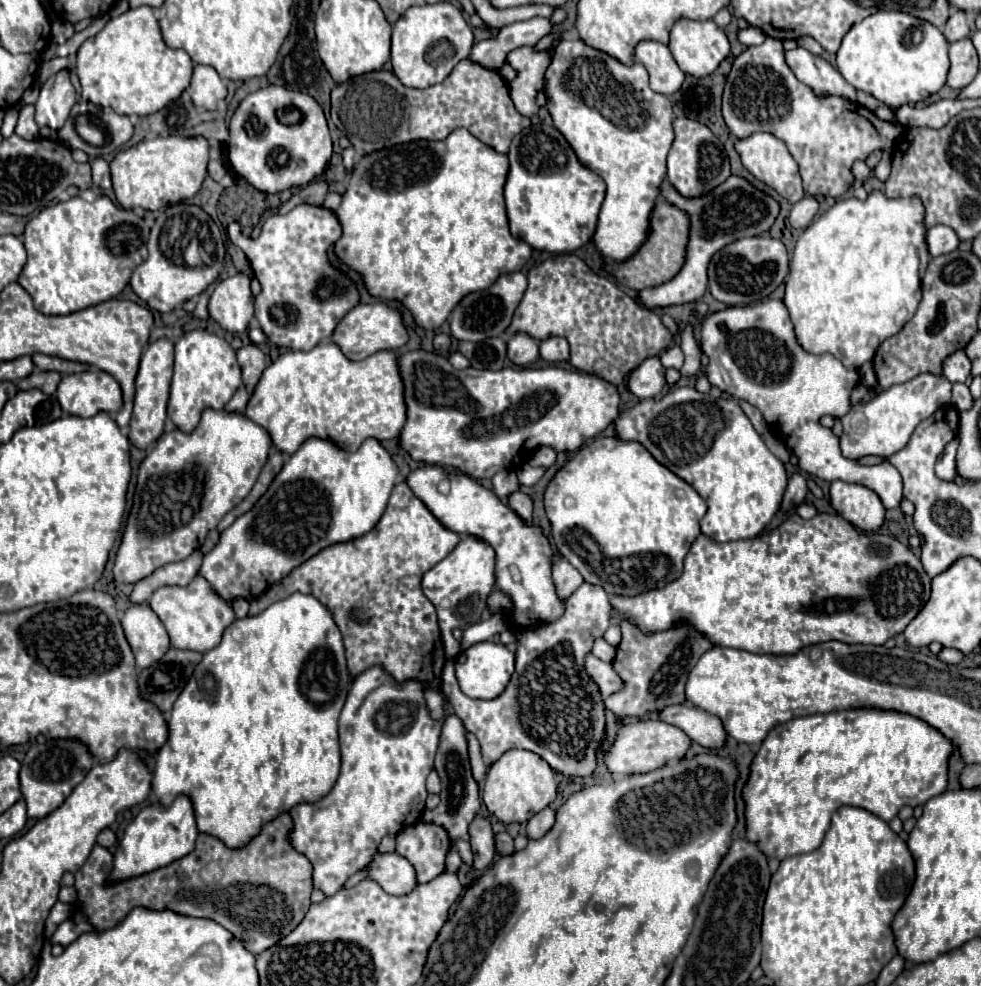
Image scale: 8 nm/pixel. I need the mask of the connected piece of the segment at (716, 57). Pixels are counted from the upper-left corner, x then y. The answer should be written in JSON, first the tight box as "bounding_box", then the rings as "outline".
{"bounding_box":[670,19,730,77],"outline":[[[680,19],[670,33],[670,51],[680,65],[680,69],[694,77],[706,77],[716,71],[716,67],[728,57],[730,43],[726,33],[712,21],[692,21],[692,19]]]}

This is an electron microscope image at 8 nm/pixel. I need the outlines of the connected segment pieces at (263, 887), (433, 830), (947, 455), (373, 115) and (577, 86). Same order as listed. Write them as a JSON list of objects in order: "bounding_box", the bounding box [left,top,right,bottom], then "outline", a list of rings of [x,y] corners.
[{"bounding_box":[74,813,312,955],"outline":[[[282,813],[244,849],[228,849],[222,841],[200,833],[196,849],[186,857],[152,873],[110,885],[106,879],[112,869],[112,853],[96,845],[88,861],[74,873],[78,903],[96,929],[120,925],[136,907],[154,911],[168,909],[186,917],[212,919],[240,939],[252,955],[258,955],[276,945],[282,933],[286,937],[294,931],[310,907],[312,865],[288,843],[290,827],[290,815]]]},{"bounding_box":[396,823,450,883],"outline":[[[418,823],[406,827],[396,837],[396,853],[406,857],[416,873],[418,883],[432,881],[444,871],[444,859],[450,847],[450,839],[444,827],[434,823]]]},{"bounding_box":[936,439,958,481],"outline":[[[958,439],[950,441],[944,449],[944,453],[938,457],[938,461],[936,461],[936,477],[938,479],[952,481],[956,477],[956,465],[954,465],[956,449],[958,449]]]},{"bounding_box":[332,61,530,155],"outline":[[[474,61],[458,63],[442,83],[436,83],[426,89],[404,87],[394,73],[384,69],[354,77],[342,85],[336,85],[336,89],[332,91],[332,121],[350,139],[358,155],[366,155],[384,147],[418,141],[418,139],[428,139],[428,141],[446,139],[458,127],[468,129],[476,139],[480,139],[494,151],[506,155],[512,137],[518,135],[522,129],[530,127],[530,119],[514,109],[514,103],[508,95],[506,81],[496,71],[482,69],[482,65]]]},{"bounding_box":[544,39,674,263],"outline":[[[562,39],[558,43],[552,65],[546,71],[544,93],[548,97],[548,111],[554,119],[554,127],[566,137],[578,161],[606,183],[606,197],[592,237],[596,251],[602,259],[612,263],[628,261],[650,235],[650,213],[660,197],[660,187],[666,177],[666,155],[674,143],[672,105],[668,97],[650,89],[648,73],[642,63],[626,67],[614,57],[584,45],[580,39]]]}]

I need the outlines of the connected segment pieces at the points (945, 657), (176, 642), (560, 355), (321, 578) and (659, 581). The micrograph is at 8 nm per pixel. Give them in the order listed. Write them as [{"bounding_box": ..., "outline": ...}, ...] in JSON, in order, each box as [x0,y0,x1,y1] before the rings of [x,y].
[{"bounding_box":[938,649,964,665],"outline":[[[942,649],[942,651],[938,653],[938,659],[944,661],[944,663],[948,663],[948,665],[956,665],[956,663],[960,663],[962,657],[964,657],[964,655],[958,653],[956,649]]]},{"bounding_box":[148,575,236,653],"outline":[[[200,575],[190,581],[186,587],[162,587],[156,589],[148,601],[150,609],[158,615],[158,619],[164,623],[170,645],[176,649],[190,649],[198,653],[206,653],[214,649],[222,641],[222,633],[236,621],[236,615],[232,607],[228,607],[208,585],[206,579]]]},{"bounding_box":[540,337,570,363],"outline":[[[550,337],[540,343],[540,357],[548,363],[562,363],[570,359],[568,341],[564,337]]]},{"bounding_box":[248,481,460,691],"outline":[[[402,481],[394,485],[388,507],[380,519],[380,527],[370,531],[364,537],[358,537],[348,543],[338,543],[322,549],[322,553],[314,555],[310,561],[302,563],[298,569],[290,573],[290,577],[284,577],[282,581],[270,585],[262,597],[256,597],[250,601],[248,617],[260,615],[264,609],[268,609],[272,603],[282,601],[290,597],[294,591],[306,593],[316,597],[322,605],[328,607],[332,613],[334,623],[338,625],[346,649],[346,661],[348,671],[352,677],[358,677],[366,669],[382,667],[396,683],[406,681],[420,681],[426,683],[430,689],[440,691],[440,675],[444,665],[444,645],[438,629],[436,609],[434,605],[424,597],[420,581],[422,575],[434,567],[438,561],[442,561],[460,541],[460,535],[444,529],[436,517],[426,509],[426,505],[410,491],[410,487]]]},{"bounding_box":[544,437,706,597],"outline":[[[604,437],[582,447],[558,469],[546,485],[544,509],[558,553],[580,571],[586,583],[602,587],[610,597],[636,597],[662,589],[682,575],[684,559],[700,535],[698,521],[706,513],[706,501],[684,479],[660,465],[642,443]]]}]

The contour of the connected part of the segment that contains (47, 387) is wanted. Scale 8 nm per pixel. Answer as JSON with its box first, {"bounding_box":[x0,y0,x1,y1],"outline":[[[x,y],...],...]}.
{"bounding_box":[18,371,60,393],"outline":[[[34,371],[30,373],[26,379],[18,381],[18,389],[42,389],[44,393],[54,393],[58,389],[58,383],[60,383],[60,373],[56,371]]]}

